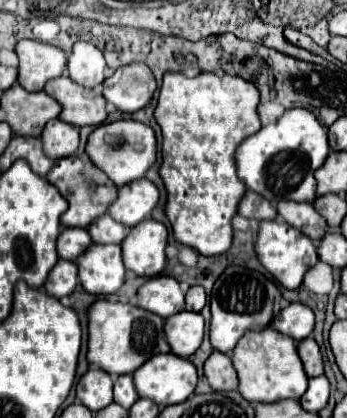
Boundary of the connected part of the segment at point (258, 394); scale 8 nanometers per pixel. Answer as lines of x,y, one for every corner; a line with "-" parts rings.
273,328
247,332
233,350
233,366
239,376
239,392
249,402
279,402
285,398
299,400
307,390
307,374
297,354
297,342

